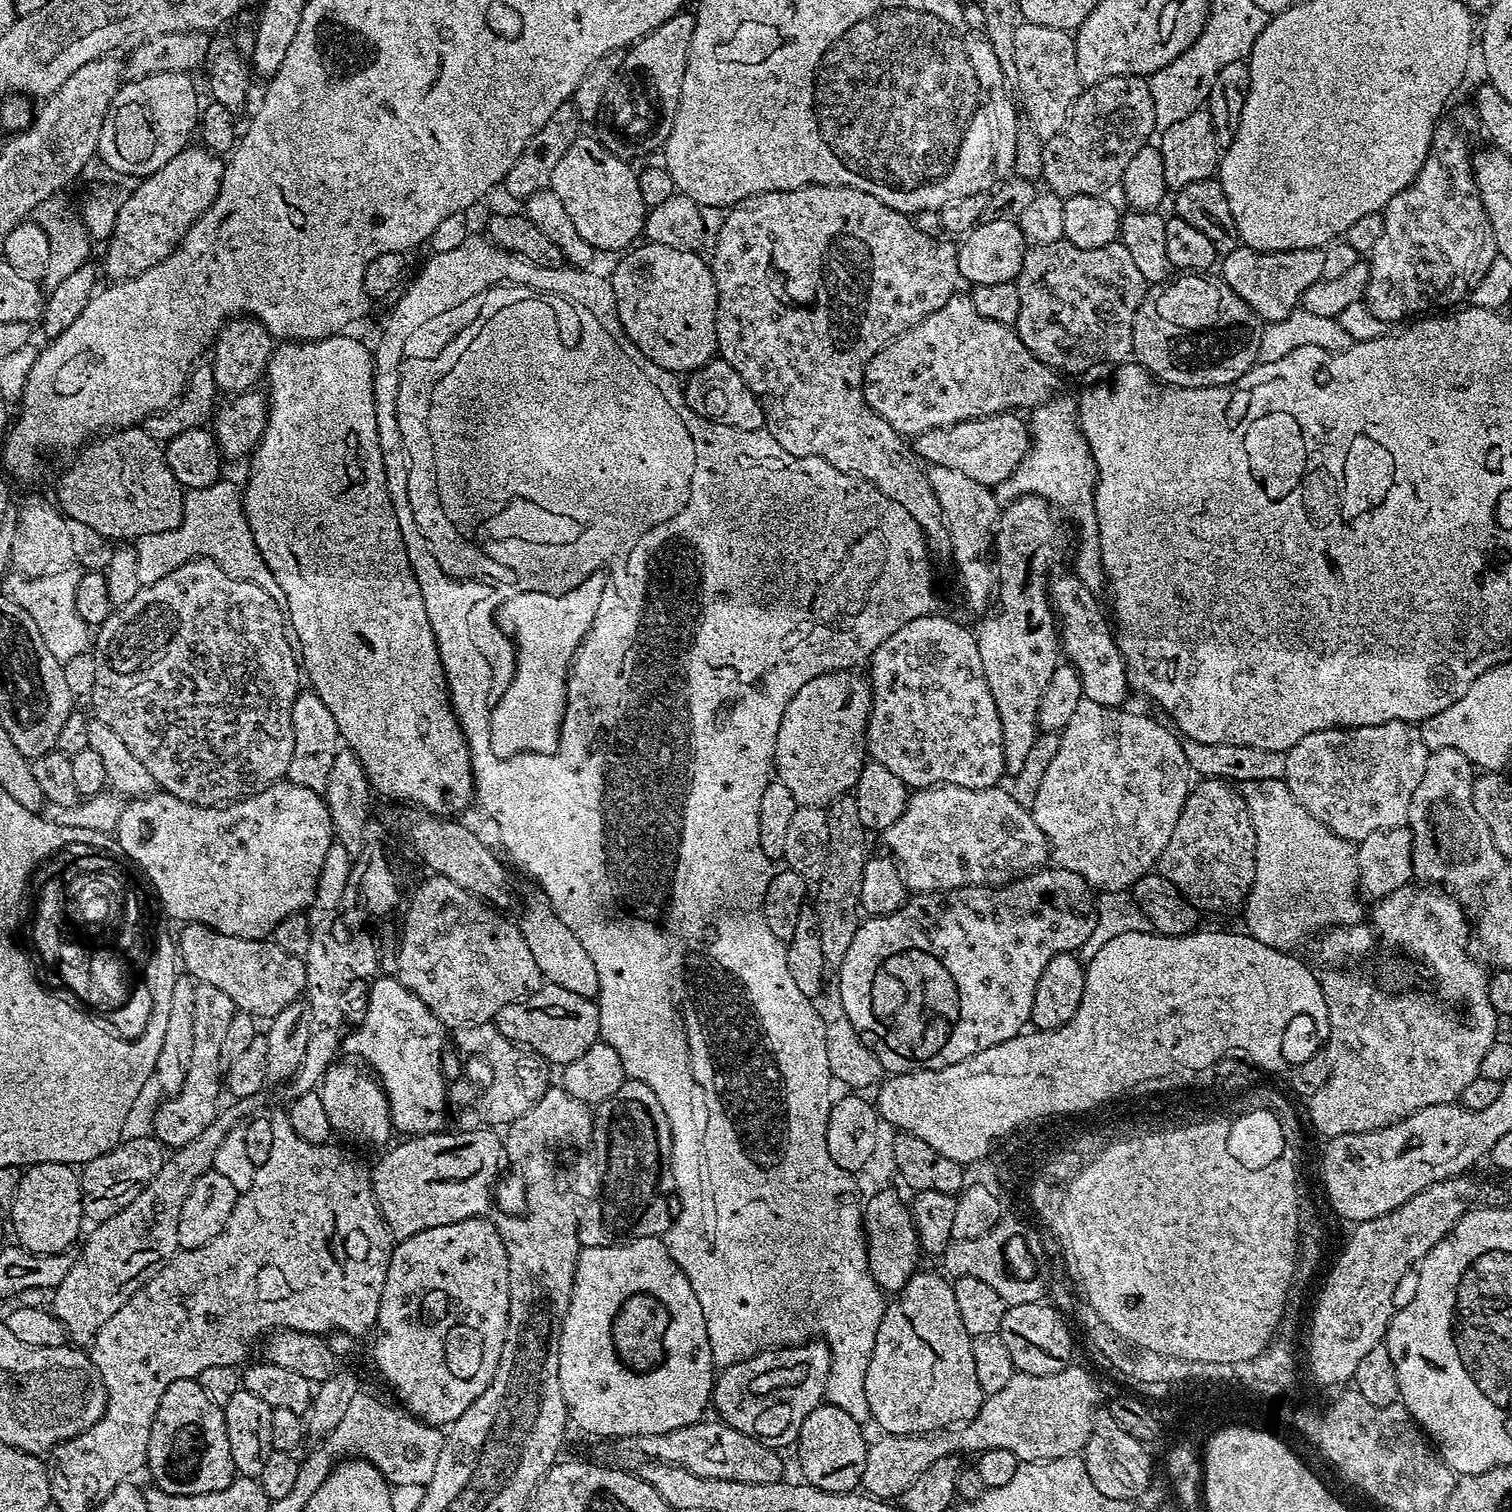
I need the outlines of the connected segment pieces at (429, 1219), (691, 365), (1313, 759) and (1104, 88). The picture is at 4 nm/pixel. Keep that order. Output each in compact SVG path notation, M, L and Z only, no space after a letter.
M480 1126L477 1129L477 1132L425 1132L401 1139L404 1141L397 1148L389 1147L389 1152L377 1162L376 1169L371 1169L372 1193L393 1241L399 1242L434 1226L450 1226L450 1222L487 1213L494 1189L502 1176L500 1164L502 1168L504 1142L501 1133L496 1133L499 1131L491 1127Z
M651 242L641 243L619 257L616 269L610 273L612 297L616 300L618 318L630 342L650 362L673 374L695 372L717 355L716 347L716 283L707 259L691 248L675 248Z
M1401 720L1374 726L1318 730L1318 734L1306 734L1298 746L1286 753L1284 780L1290 785L1296 801L1307 812L1314 814L1314 818L1318 818L1342 839L1359 842L1378 830L1407 825L1414 790L1418 790L1422 774L1426 774L1428 753L1419 727Z
M1115 76L1114 78L1106 78L1097 84L1089 84L1080 93L1080 97L1076 99L1076 104L1072 108L1072 115L1068 118L1068 125L1058 133L1053 140L1047 141L1043 145L1042 151L1044 153L1044 175L1042 177L1047 191L1052 192L1055 196L1063 196L1065 198L1070 196L1099 196L1103 197L1108 194L1112 187L1119 185L1123 181L1126 174L1126 166L1130 166L1130 158L1134 158L1134 154L1138 154L1138 150L1142 150L1151 140L1152 131L1158 127L1156 118L1156 107L1154 106L1154 98L1152 91L1148 85L1148 80L1143 76Z

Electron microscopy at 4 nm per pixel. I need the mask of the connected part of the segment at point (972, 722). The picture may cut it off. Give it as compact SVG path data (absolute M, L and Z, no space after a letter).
M923 616L906 622L899 630L894 630L878 650L867 661L866 679L872 689L872 705L868 711L868 724L864 728L864 743L866 752L871 759L877 760L890 774L902 778L902 782L908 785L909 789L919 790L922 788L933 788L935 784L953 784L963 788L982 790L983 788L995 788L1005 779L1004 770L1004 743L1002 742L1002 722L998 714L998 706L994 706L994 694L990 692L990 686L986 680L986 674L982 670L982 654L978 654L978 642L976 641L973 629L963 628L956 620L948 616Z

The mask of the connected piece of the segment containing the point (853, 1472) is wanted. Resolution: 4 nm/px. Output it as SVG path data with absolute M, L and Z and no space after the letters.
M821 1402L817 1408L810 1410L806 1422L802 1422L800 1439L794 1448L797 1458L800 1459L800 1472L804 1475L801 1476L803 1483L827 1492L856 1492L864 1479L869 1446L869 1441L864 1440L864 1432L860 1428L863 1428L861 1421L850 1418L846 1410L833 1404Z

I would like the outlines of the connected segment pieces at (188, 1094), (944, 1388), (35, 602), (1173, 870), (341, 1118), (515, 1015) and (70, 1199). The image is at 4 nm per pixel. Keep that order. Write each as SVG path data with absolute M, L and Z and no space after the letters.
M197 983L194 990L194 1054L190 1054L190 1066L182 1090L156 1108L152 1116L152 1128L157 1140L169 1149L186 1146L214 1122L222 1096L222 1042L230 1021L236 1017L236 1004L222 990L209 984Z
M923 1270L913 1272L899 1292L887 1301L884 1317L874 1334L874 1354L870 1358L870 1367L866 1370L866 1402L871 1419L873 1421L876 1419L876 1424L880 1427L879 1431L890 1436L919 1436L925 1432L938 1432L942 1428L959 1426L972 1420L984 1401L984 1391L982 1386L978 1386L978 1374L974 1371L972 1337L969 1336L966 1326L962 1326L962 1318L958 1315L958 1302L954 1302L951 1283L939 1271L937 1272L923 1272Z
M70 566L44 576L35 577L12 574L12 577L7 580L4 588L2 588L5 595L22 606L30 614L30 618L34 619L43 645L60 663L86 652L90 646L88 626L82 622L74 603L74 591L77 590L77 582L80 577L79 571L76 572L74 569L75 567Z
M1211 778L1199 783L1189 791L1174 834L1162 850L1159 875L1174 882L1205 913L1243 909L1256 877L1256 835L1250 810L1235 783Z
M332 1064L324 1071L323 1081L318 1088L322 1106L326 1106L326 1118L330 1118L333 1133L353 1136L364 1144L387 1145L387 1140L394 1136L388 1096L383 1087L371 1075L368 1076L363 1076L358 1069L348 1064Z
M545 983L537 992L510 1002L510 1006L502 1006L494 1023L508 1040L531 1048L552 1066L563 1066L574 1062L574 1058L582 1058L582 1054L601 1039L597 1001L590 996L574 994L574 990L566 990L557 984Z
M33 1164L20 1172L10 1217L19 1247L38 1254L69 1251L85 1223L80 1201L80 1178L71 1164Z

